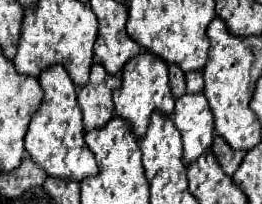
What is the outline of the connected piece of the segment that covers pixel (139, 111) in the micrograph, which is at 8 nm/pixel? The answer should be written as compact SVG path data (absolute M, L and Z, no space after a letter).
M141 51L137 57L129 59L123 67L123 85L113 91L113 103L115 103L115 115L121 115L123 119L131 121L133 131L137 137L143 137L149 125L149 117L153 111L161 111L165 115L173 113L175 99L169 89L169 75L167 75L167 63L163 63L153 53Z

